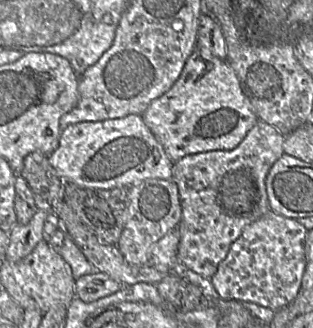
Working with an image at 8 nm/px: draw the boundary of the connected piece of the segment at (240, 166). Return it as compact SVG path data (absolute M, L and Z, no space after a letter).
M258 120L236 148L191 154L174 163L172 180L178 187L182 208L177 252L177 262L182 268L210 279L245 227L270 211L266 177L272 165L284 154L284 139L285 136L275 127Z

